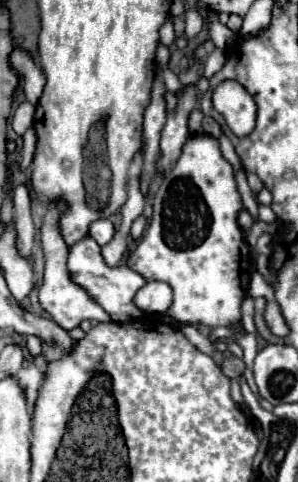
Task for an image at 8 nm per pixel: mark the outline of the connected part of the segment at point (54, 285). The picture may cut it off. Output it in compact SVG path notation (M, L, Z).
M53 203L47 207L45 213L45 223L41 227L41 245L43 245L43 253L45 253L45 275L43 275L43 283L39 287L39 301L41 307L51 315L51 319L63 327L65 331L71 331L75 327L79 327L79 323L83 319L99 319L103 323L111 323L111 317L105 313L105 309L77 283L73 283L73 279L69 277L69 269L67 269L67 245L59 233L59 213L61 213L63 205L61 203Z

